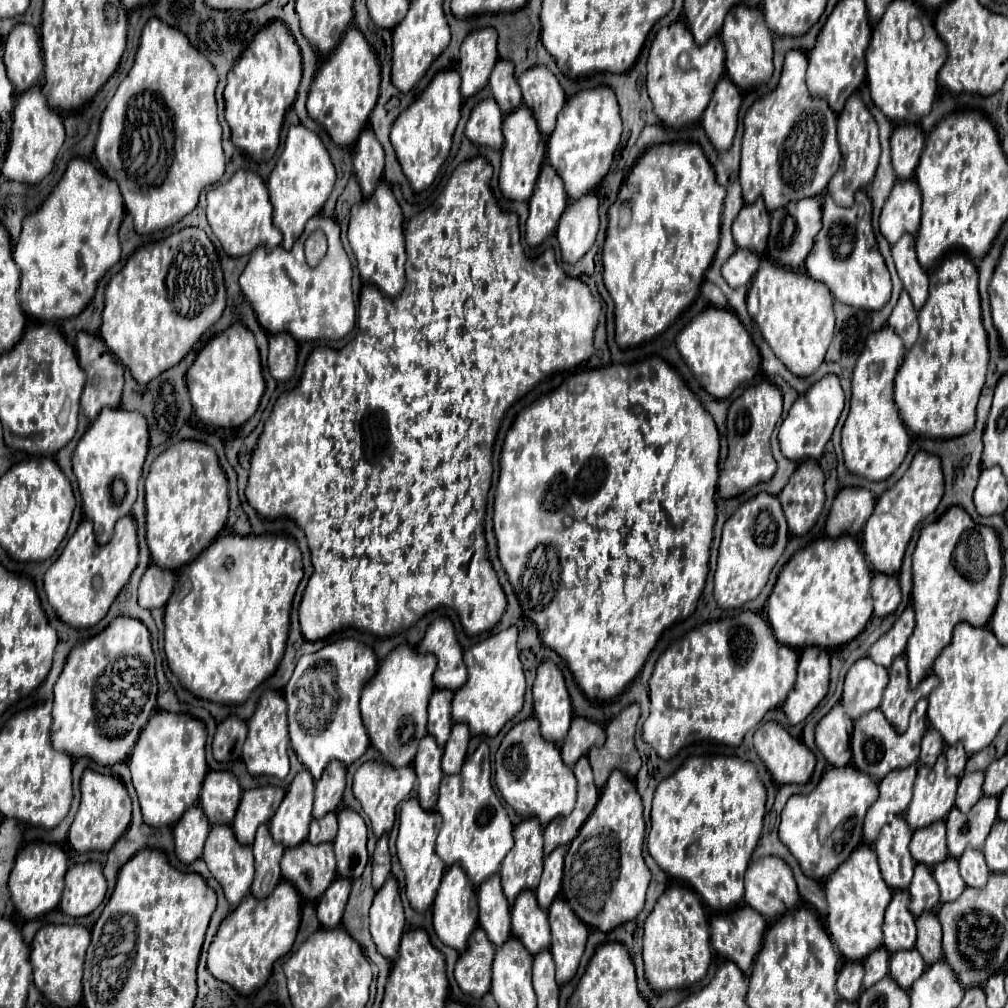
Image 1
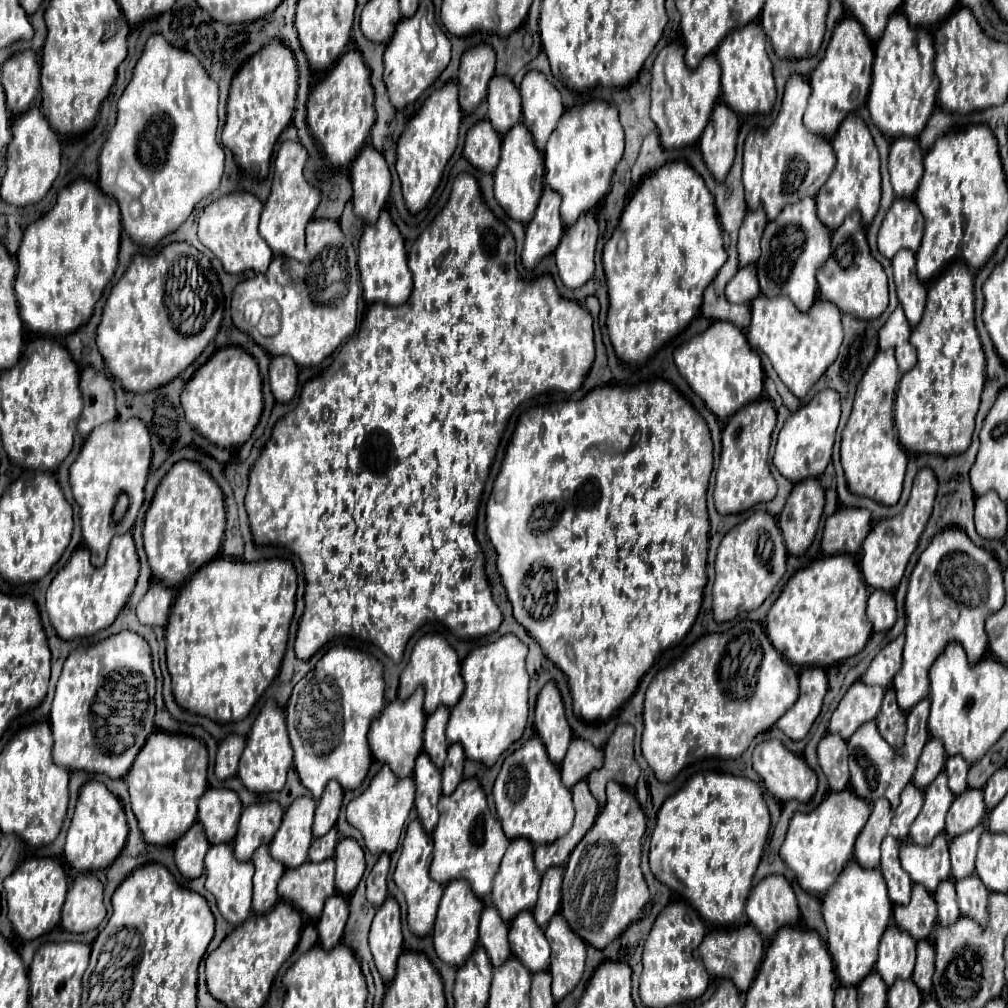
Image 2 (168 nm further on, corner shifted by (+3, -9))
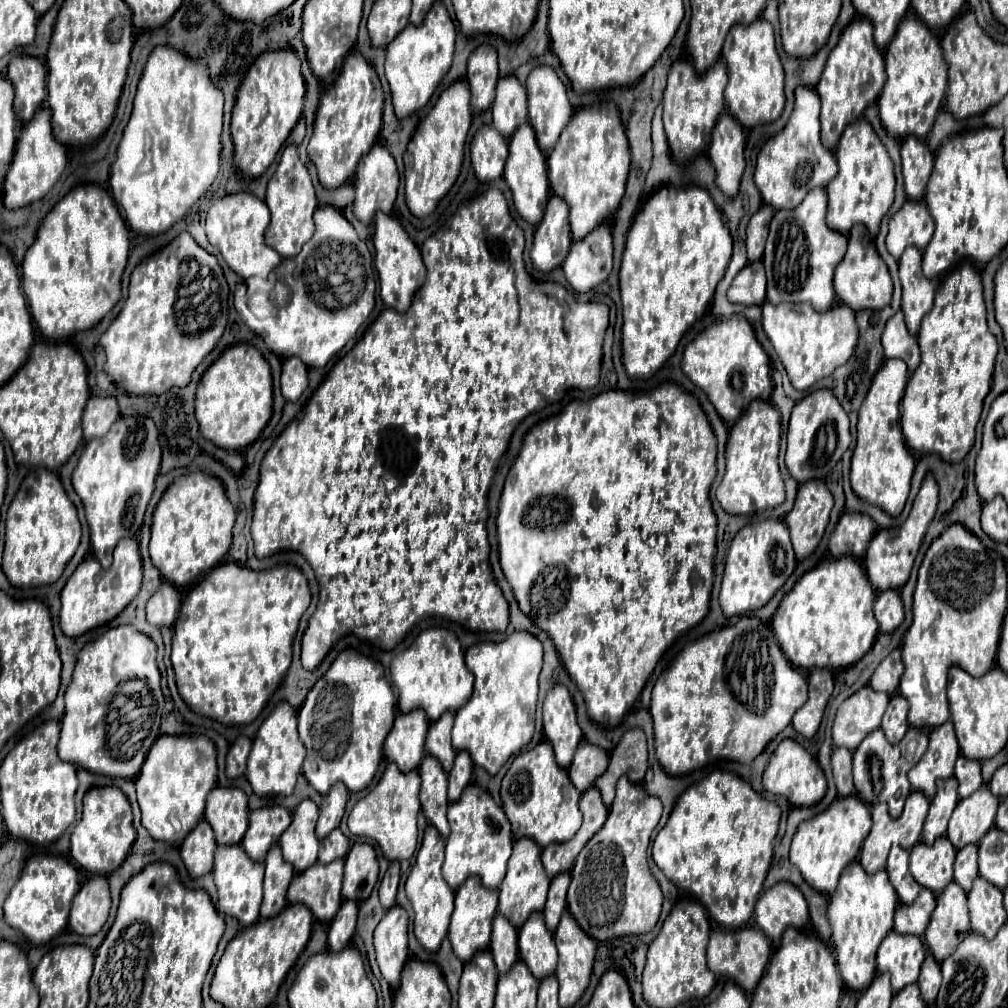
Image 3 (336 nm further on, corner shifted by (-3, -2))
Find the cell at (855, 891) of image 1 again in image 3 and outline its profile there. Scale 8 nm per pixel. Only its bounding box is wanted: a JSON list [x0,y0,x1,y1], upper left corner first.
[827,861,899,991]

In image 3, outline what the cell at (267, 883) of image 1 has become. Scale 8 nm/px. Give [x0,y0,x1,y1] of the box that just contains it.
[261,845,293,917]

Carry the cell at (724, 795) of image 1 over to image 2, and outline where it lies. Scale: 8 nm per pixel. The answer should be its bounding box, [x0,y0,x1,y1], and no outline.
[649,772,771,926]

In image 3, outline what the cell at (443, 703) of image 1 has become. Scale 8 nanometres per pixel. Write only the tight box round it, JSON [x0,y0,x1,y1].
[425,711,455,771]

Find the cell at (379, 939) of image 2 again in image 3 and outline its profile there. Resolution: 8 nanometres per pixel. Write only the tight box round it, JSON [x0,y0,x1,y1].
[375,905,407,989]

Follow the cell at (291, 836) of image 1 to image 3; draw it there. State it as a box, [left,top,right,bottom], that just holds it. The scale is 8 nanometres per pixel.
[279,799,319,871]

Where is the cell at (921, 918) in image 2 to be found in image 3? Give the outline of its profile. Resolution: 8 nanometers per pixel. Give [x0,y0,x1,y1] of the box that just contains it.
[895,889,935,937]

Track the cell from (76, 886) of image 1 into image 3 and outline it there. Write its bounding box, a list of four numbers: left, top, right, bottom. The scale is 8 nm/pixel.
[69,875,109,935]

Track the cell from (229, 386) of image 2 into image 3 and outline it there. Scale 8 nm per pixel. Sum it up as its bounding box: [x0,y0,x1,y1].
[195,343,271,451]

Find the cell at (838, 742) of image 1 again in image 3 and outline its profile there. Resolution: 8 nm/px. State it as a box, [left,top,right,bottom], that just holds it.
[831,747,853,797]

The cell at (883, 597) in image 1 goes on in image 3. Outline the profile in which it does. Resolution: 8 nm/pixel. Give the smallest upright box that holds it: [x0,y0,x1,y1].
[875,589,903,633]

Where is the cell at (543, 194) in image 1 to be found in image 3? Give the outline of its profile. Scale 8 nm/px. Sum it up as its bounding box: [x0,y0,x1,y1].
[531,195,571,273]

